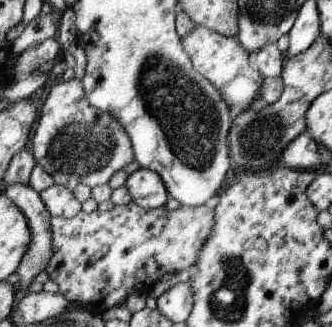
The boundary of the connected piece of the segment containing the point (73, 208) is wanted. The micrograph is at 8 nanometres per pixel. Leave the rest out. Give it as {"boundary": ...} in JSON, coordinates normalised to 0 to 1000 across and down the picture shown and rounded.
{"boundary":[[[154,566],[117,590],[117,606],[154,667],[220,667],[244,642],[241,618],[226,596],[193,569]]]}

